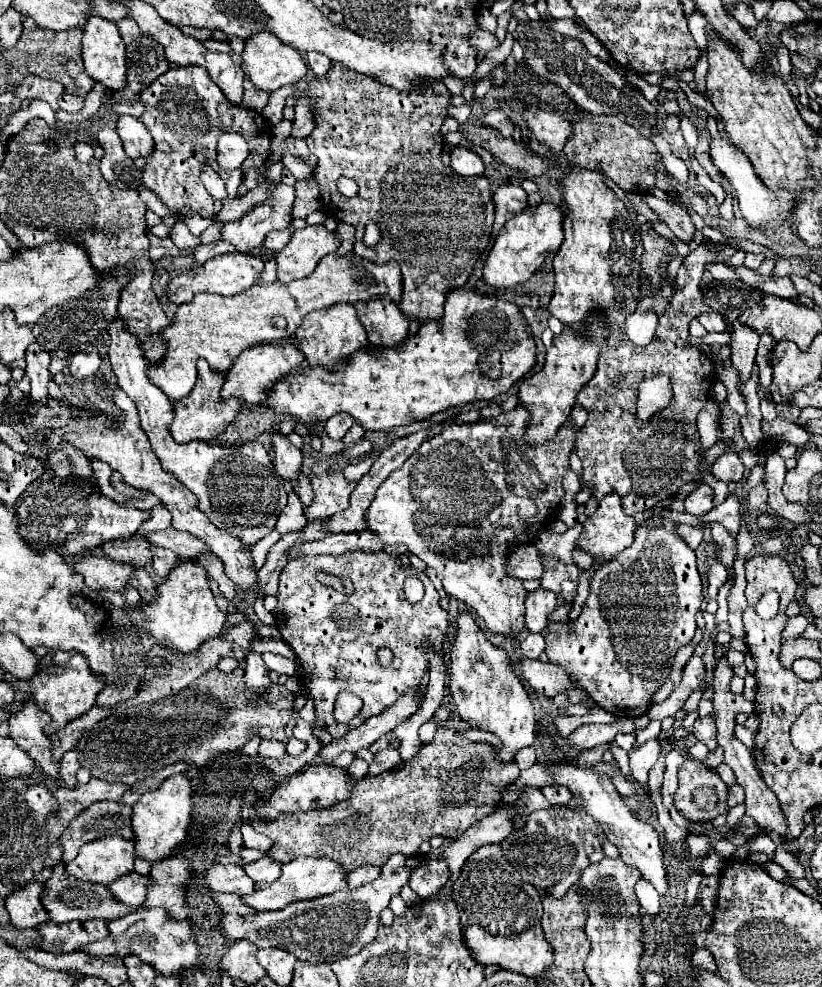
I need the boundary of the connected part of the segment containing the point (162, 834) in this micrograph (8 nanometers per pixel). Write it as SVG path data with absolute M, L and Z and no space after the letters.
M174 774L166 778L156 790L142 794L132 806L132 828L136 834L136 856L146 860L164 860L172 854L172 848L186 838L192 814L192 782L186 774Z

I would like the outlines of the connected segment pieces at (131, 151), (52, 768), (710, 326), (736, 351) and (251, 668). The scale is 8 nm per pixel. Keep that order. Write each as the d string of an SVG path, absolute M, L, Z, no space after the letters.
M132 116L118 118L116 132L122 138L124 150L126 150L126 154L130 158L146 156L154 148L154 140L152 140L152 134L148 132L148 128L140 120L136 120Z
M26 700L22 712L10 716L10 738L28 752L28 756L54 780L60 778L60 762L52 760L52 740L44 734L50 714L42 712L32 700Z
M710 310L708 314L702 314L698 320L708 332L726 332L726 324L722 320L722 314L716 312L716 310Z
M734 322L734 336L732 336L732 366L738 370L740 382L738 392L742 392L742 386L750 380L756 360L756 348L758 348L758 334L752 328L746 328L744 324Z
M250 650L246 654L246 684L248 688L252 688L254 692L266 692L270 686L272 686L272 680L270 680L270 674L268 674L268 668L262 660L262 654Z

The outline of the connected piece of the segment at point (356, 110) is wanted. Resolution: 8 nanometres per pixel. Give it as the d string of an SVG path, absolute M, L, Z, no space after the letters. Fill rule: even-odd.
M332 64L332 68L328 70L326 76L314 80L310 84L310 88L304 92L304 94L312 94L312 96L318 96L316 100L316 128L310 136L306 136L306 142L308 142L308 148L310 152L318 158L318 164L314 168L314 178L318 182L318 190L320 190L320 200L322 200L322 206L326 210L326 214L342 220L342 222L348 222L352 226L356 226L356 244L354 244L354 252L366 260L372 260L372 262L378 262L384 260L396 260L396 264L400 266L402 270L402 300L400 300L400 310L406 314L406 316L414 316L418 318L420 322L424 320L430 320L430 318L440 318L442 316L442 306L444 306L444 300L446 300L446 294L452 290L452 288L460 288L466 284L468 276L472 274L472 268L476 264L476 260L480 258L480 252L486 248L488 240L490 240L490 232L492 232L492 222L494 222L494 202L492 202L492 192L490 192L490 178L488 176L472 176L472 178L466 178L466 176L460 176L456 174L444 160L442 160L442 132L440 132L440 126L442 122L446 120L446 114L448 110L452 108L452 94L448 92L448 88L444 86L442 80L422 80L422 86L420 86L420 92L418 90L396 90L394 86L388 86L384 82L380 82L378 78L370 78L368 74L358 74L356 70L350 70L342 64ZM340 176L348 176L352 180L358 182L360 186L360 192L356 198L346 198L338 192L336 188L336 180ZM368 222L378 222L380 226L380 242L376 248L368 248L364 246L362 242L362 236L364 236L364 228Z

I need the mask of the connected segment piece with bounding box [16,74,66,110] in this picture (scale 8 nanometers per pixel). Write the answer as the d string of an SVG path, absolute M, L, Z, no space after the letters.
M28 74L24 82L16 88L18 98L28 98L28 100L46 100L54 110L58 110L58 98L66 92L66 88L50 78L40 78L36 74Z

